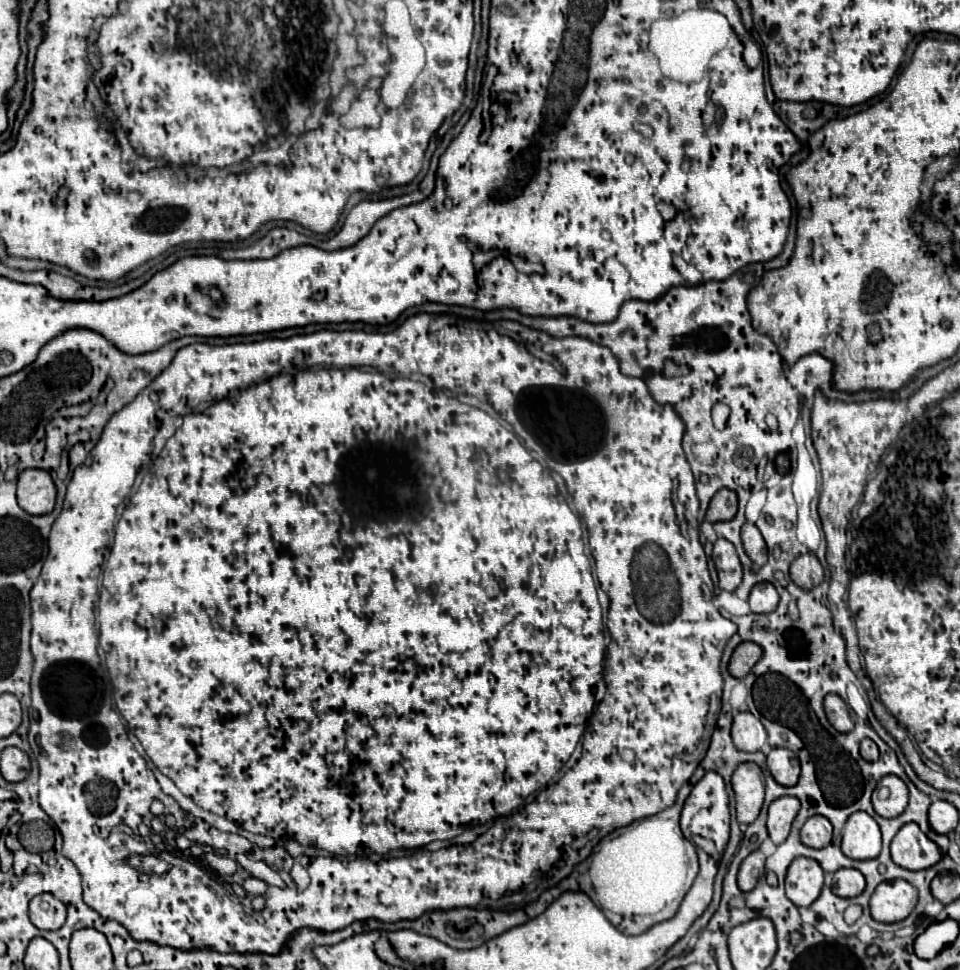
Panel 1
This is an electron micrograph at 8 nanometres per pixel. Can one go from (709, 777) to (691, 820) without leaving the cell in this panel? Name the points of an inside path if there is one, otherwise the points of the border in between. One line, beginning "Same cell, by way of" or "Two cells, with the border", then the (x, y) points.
Same cell, by way of (718, 791), (714, 817)

